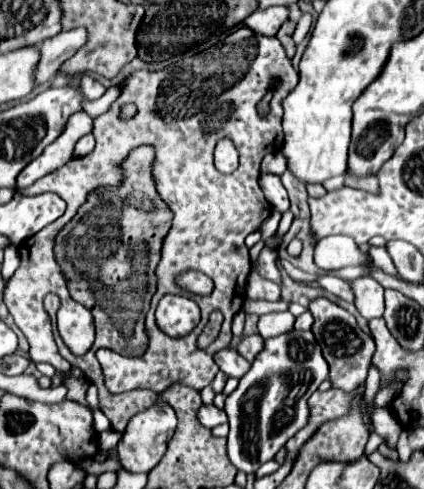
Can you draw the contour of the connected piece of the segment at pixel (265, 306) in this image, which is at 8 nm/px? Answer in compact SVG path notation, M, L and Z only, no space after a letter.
M246 297L242 309L247 314L261 316L270 312L287 311L287 303L285 301L269 302L264 300L251 300Z

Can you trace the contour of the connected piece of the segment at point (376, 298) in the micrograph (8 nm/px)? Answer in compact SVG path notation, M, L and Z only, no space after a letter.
M359 277L347 281L355 295L355 307L357 311L369 321L375 317L381 317L385 311L383 305L383 287L373 277Z

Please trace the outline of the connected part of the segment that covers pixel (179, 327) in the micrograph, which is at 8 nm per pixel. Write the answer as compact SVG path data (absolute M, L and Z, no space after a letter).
M163 295L157 313L157 327L169 337L185 337L199 323L199 307L193 299L183 295Z

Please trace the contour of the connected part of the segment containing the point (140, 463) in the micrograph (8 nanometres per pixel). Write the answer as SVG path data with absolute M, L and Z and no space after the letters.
M157 401L147 411L137 413L129 421L125 435L117 445L117 455L121 459L123 469L131 471L131 473L149 473L159 463L159 459L163 457L163 453L167 449L167 441L175 433L175 427L177 427L177 415L175 415L173 407L165 401Z

